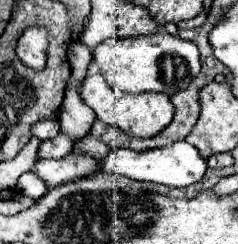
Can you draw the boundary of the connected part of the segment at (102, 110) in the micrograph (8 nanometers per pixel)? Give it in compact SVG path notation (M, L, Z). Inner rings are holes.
M100 72L86 76L86 80L80 88L80 98L84 100L84 104L88 104L96 112L98 120L122 130L124 134L128 134L132 138L152 138L152 136L160 134L174 118L174 108L172 108L168 94L160 94L160 92L124 94L124 92L112 90Z

